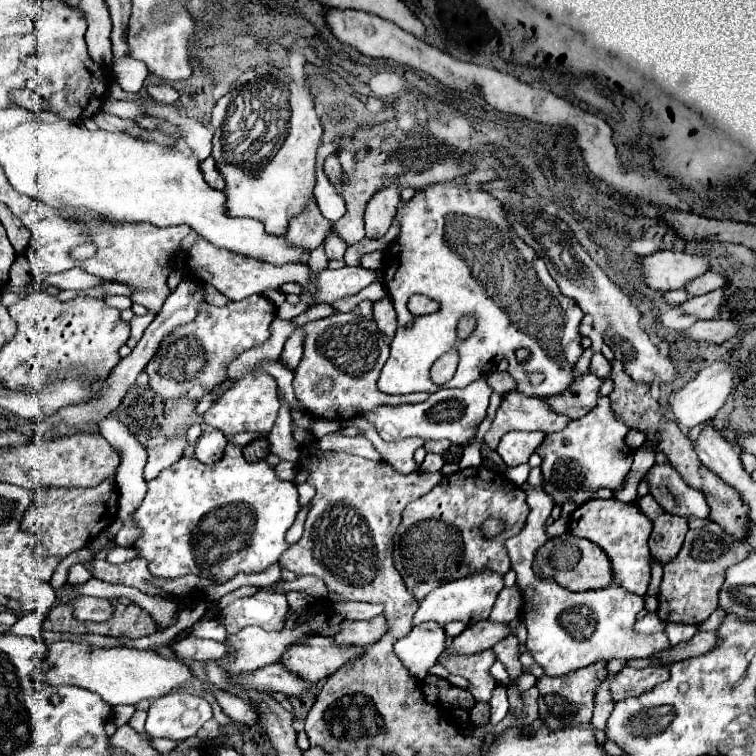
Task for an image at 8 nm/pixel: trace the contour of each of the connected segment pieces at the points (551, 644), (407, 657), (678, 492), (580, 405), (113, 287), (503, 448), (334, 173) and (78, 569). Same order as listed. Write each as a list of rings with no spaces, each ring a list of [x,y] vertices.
[[[527,482],[521,488],[528,496],[530,514],[522,532],[508,540],[508,556],[514,572],[518,574],[516,584],[524,598],[522,618],[528,628],[526,648],[544,672],[548,676],[564,676],[598,660],[650,658],[652,654],[668,648],[670,642],[664,632],[640,634],[634,630],[636,614],[644,608],[642,596],[628,592],[618,584],[592,592],[570,592],[558,582],[534,572],[536,552],[550,540],[546,534],[546,520],[550,518],[554,502],[544,490],[533,488]]]
[[[424,622],[414,626],[404,638],[394,644],[396,656],[418,680],[426,678],[444,650],[444,628],[436,622]]]
[[[654,464],[642,480],[648,484],[650,494],[656,498],[664,512],[684,518],[708,518],[710,508],[704,496],[684,484],[672,464]]]
[[[584,374],[572,384],[568,392],[564,392],[562,396],[546,398],[546,400],[552,408],[556,408],[556,412],[576,420],[596,406],[600,386],[602,386],[600,378],[596,378],[594,374]]]
[[[102,282],[98,288],[104,292],[104,296],[102,296],[102,298],[114,296],[114,294],[126,294],[126,296],[130,294],[130,290],[128,290],[126,286],[120,286],[120,284],[116,284],[116,282]]]
[[[508,432],[508,436],[502,436],[496,452],[506,466],[518,466],[528,462],[528,458],[536,452],[544,438],[544,432]]]
[[[330,154],[326,160],[324,160],[324,170],[326,170],[326,176],[332,184],[338,184],[340,178],[342,178],[342,166],[338,162],[338,156],[336,154]]]
[[[76,564],[76,566],[72,566],[70,572],[68,572],[68,584],[70,584],[70,586],[84,584],[84,582],[88,582],[90,578],[92,578],[92,574],[88,572],[88,568],[86,568],[84,564]]]

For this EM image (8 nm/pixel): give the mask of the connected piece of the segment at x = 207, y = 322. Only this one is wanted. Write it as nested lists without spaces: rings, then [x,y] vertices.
[[[254,294],[248,296],[240,302],[230,302],[228,306],[212,306],[212,304],[204,304],[198,310],[198,316],[194,322],[176,328],[160,346],[160,350],[156,352],[156,356],[150,360],[150,364],[146,366],[146,372],[150,374],[150,386],[162,396],[162,398],[194,398],[200,400],[204,394],[208,394],[218,382],[226,380],[226,366],[228,360],[234,360],[236,356],[240,356],[244,350],[264,342],[268,338],[268,326],[276,316],[276,306],[262,294]]]

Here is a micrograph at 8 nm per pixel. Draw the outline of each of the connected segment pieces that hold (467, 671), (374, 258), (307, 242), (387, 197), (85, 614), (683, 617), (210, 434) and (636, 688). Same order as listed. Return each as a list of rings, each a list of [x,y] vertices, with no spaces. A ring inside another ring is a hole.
[[[492,650],[476,652],[472,656],[460,656],[460,654],[450,654],[444,652],[438,660],[440,666],[444,666],[450,674],[458,674],[470,682],[470,694],[474,700],[490,700],[492,688],[494,688],[494,678],[490,676],[490,666],[494,664],[496,656]]]
[[[375,251],[364,255],[360,260],[360,266],[369,270],[379,270],[383,265],[384,254],[382,251]]]
[[[312,202],[304,214],[290,220],[288,242],[296,244],[296,248],[306,248],[306,252],[312,252],[324,240],[328,228],[330,222],[320,214],[316,202]]]
[[[398,184],[384,186],[384,188],[380,188],[380,192],[376,192],[376,196],[372,196],[372,200],[366,204],[366,212],[364,212],[366,238],[380,238],[388,232],[388,228],[394,220],[398,202],[400,202]]]
[[[76,594],[70,600],[74,608],[74,618],[78,620],[92,620],[92,622],[104,622],[112,616],[112,604],[106,598],[94,598],[94,596],[84,596]]]
[[[710,522],[698,530],[688,530],[680,554],[672,562],[664,564],[664,576],[658,594],[658,618],[680,624],[704,622],[718,606],[718,594],[724,586],[726,568],[744,560],[744,556],[748,556],[746,540],[728,536],[728,532],[724,532],[716,522]]]
[[[206,430],[206,432],[202,432],[202,436],[196,442],[194,456],[196,456],[196,460],[200,460],[204,464],[218,462],[222,458],[222,452],[224,452],[226,444],[228,444],[228,438],[222,432]]]
[[[648,666],[642,670],[622,668],[612,680],[612,686],[610,686],[612,698],[614,698],[614,702],[618,702],[628,696],[640,696],[642,692],[668,680],[668,676],[670,676],[670,672],[664,666]]]

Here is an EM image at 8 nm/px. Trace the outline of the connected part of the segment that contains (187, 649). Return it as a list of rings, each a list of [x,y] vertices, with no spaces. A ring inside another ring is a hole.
[[[192,636],[174,640],[174,642],[170,642],[170,646],[172,646],[172,650],[176,654],[180,654],[180,656],[184,656],[188,660],[200,660],[200,662],[220,660],[228,652],[226,644],[222,644],[222,642],[202,640],[202,638],[192,638]]]

